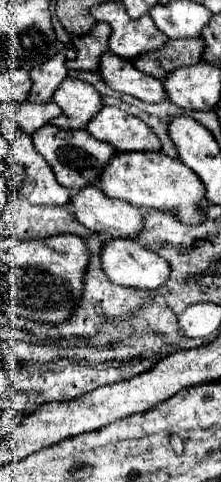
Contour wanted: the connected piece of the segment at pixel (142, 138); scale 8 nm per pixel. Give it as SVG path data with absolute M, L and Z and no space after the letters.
M105 105L87 129L95 139L111 143L119 151L161 151L161 141L139 119L119 107Z

